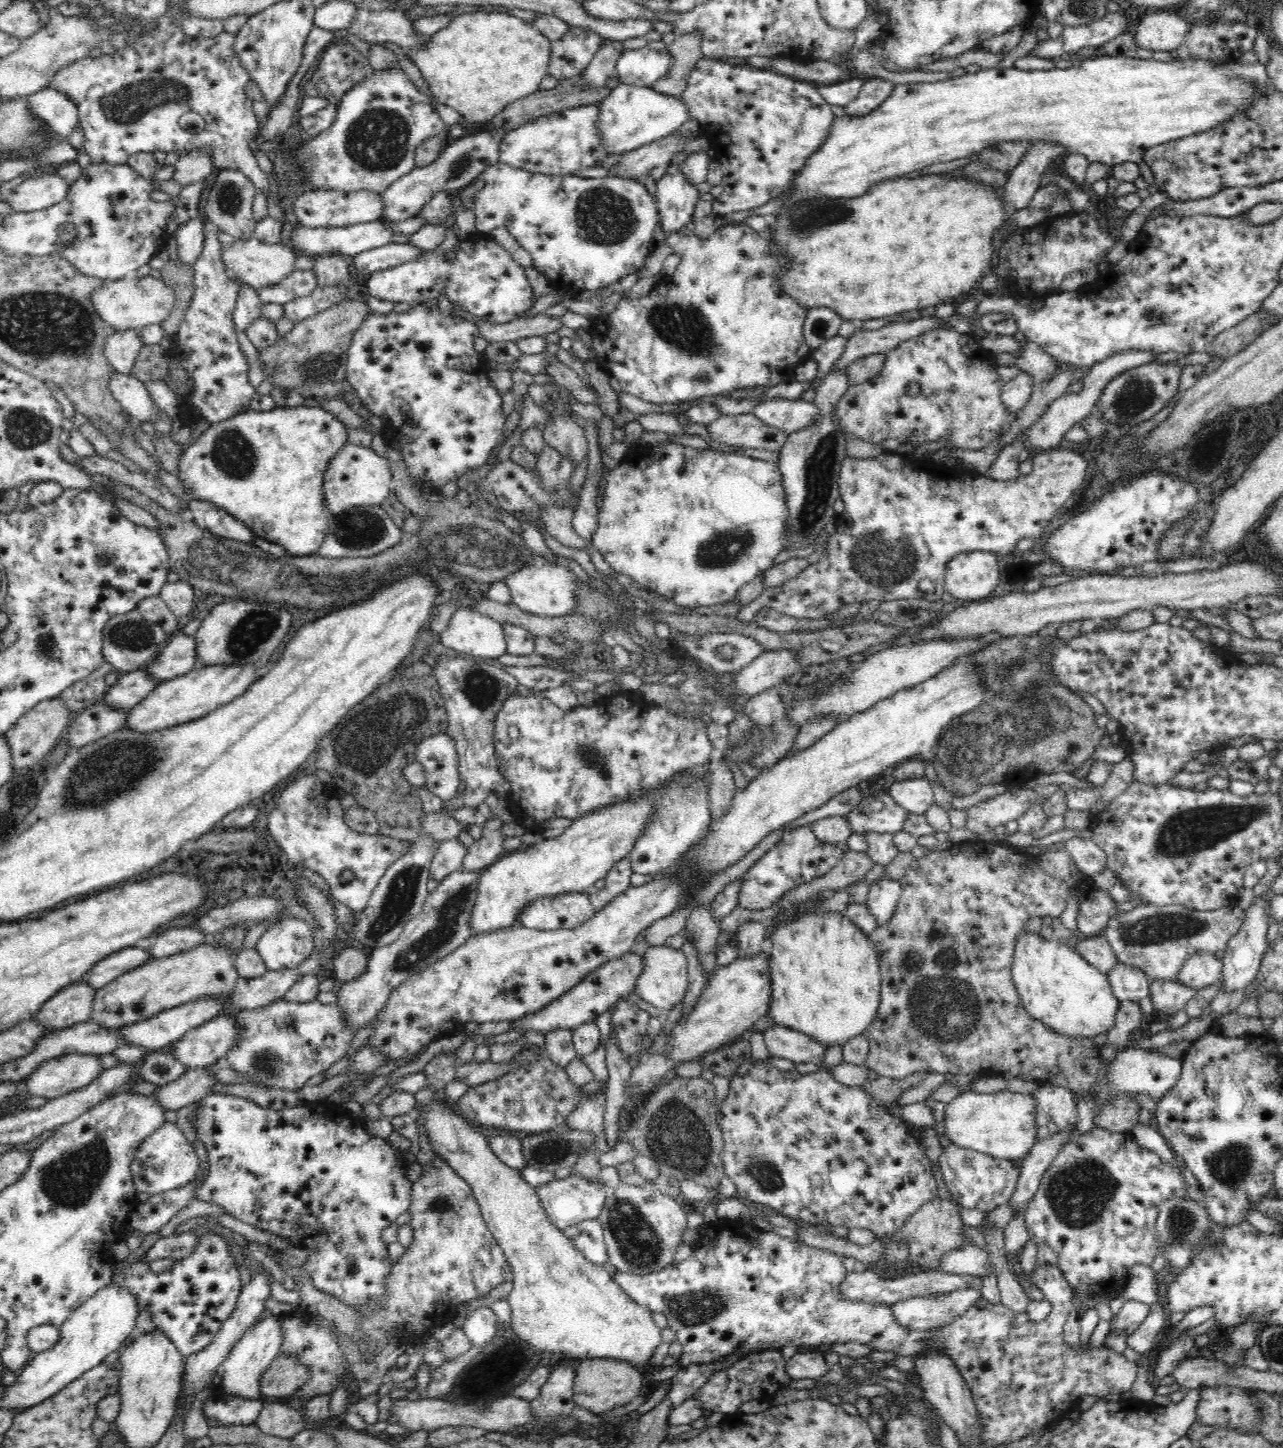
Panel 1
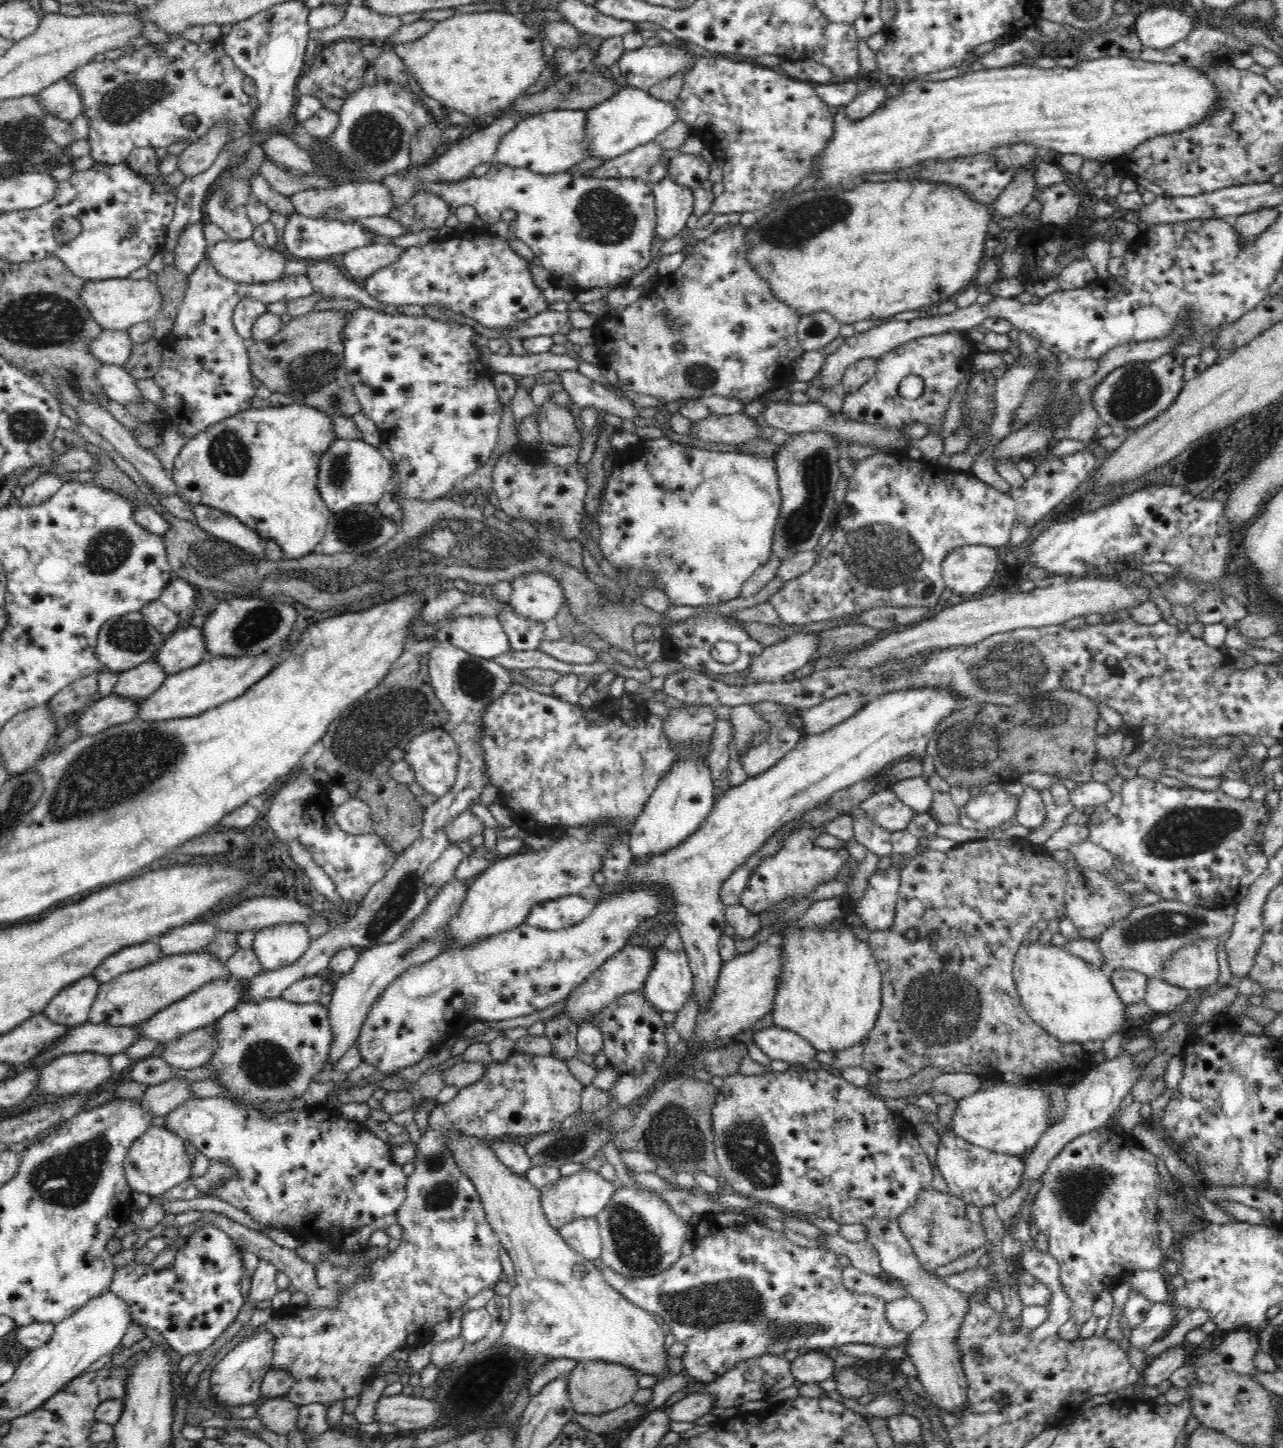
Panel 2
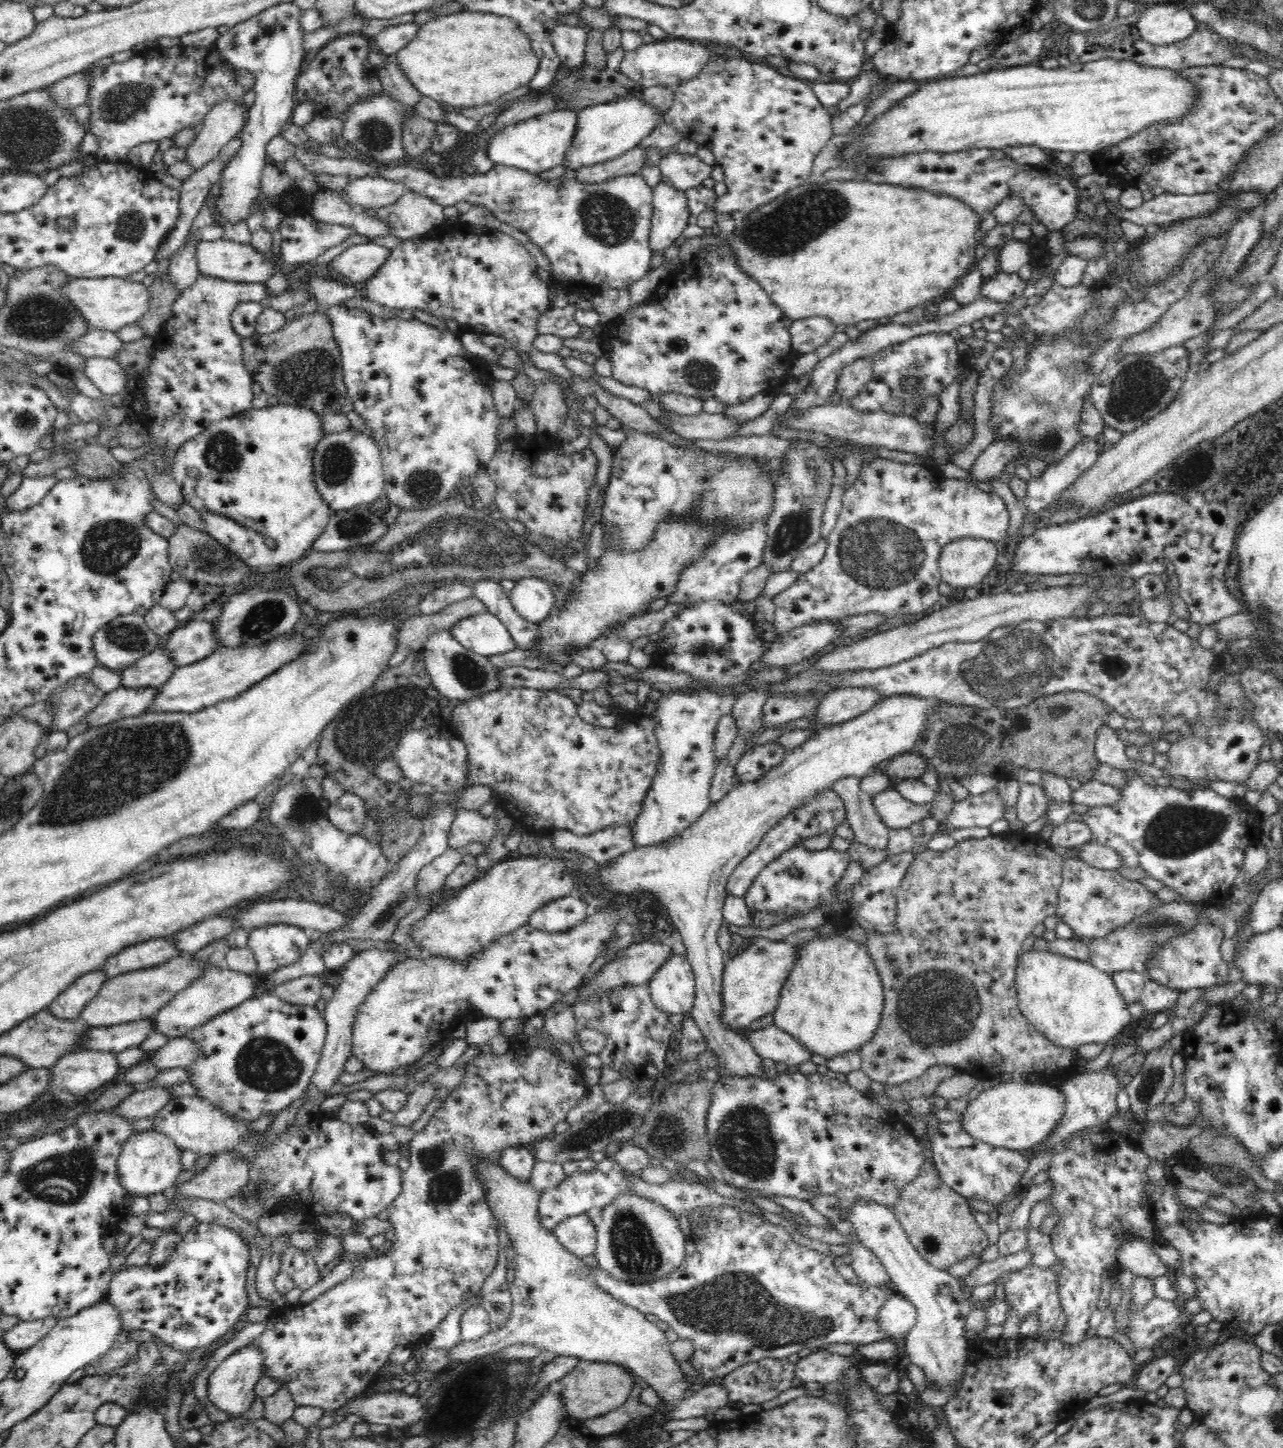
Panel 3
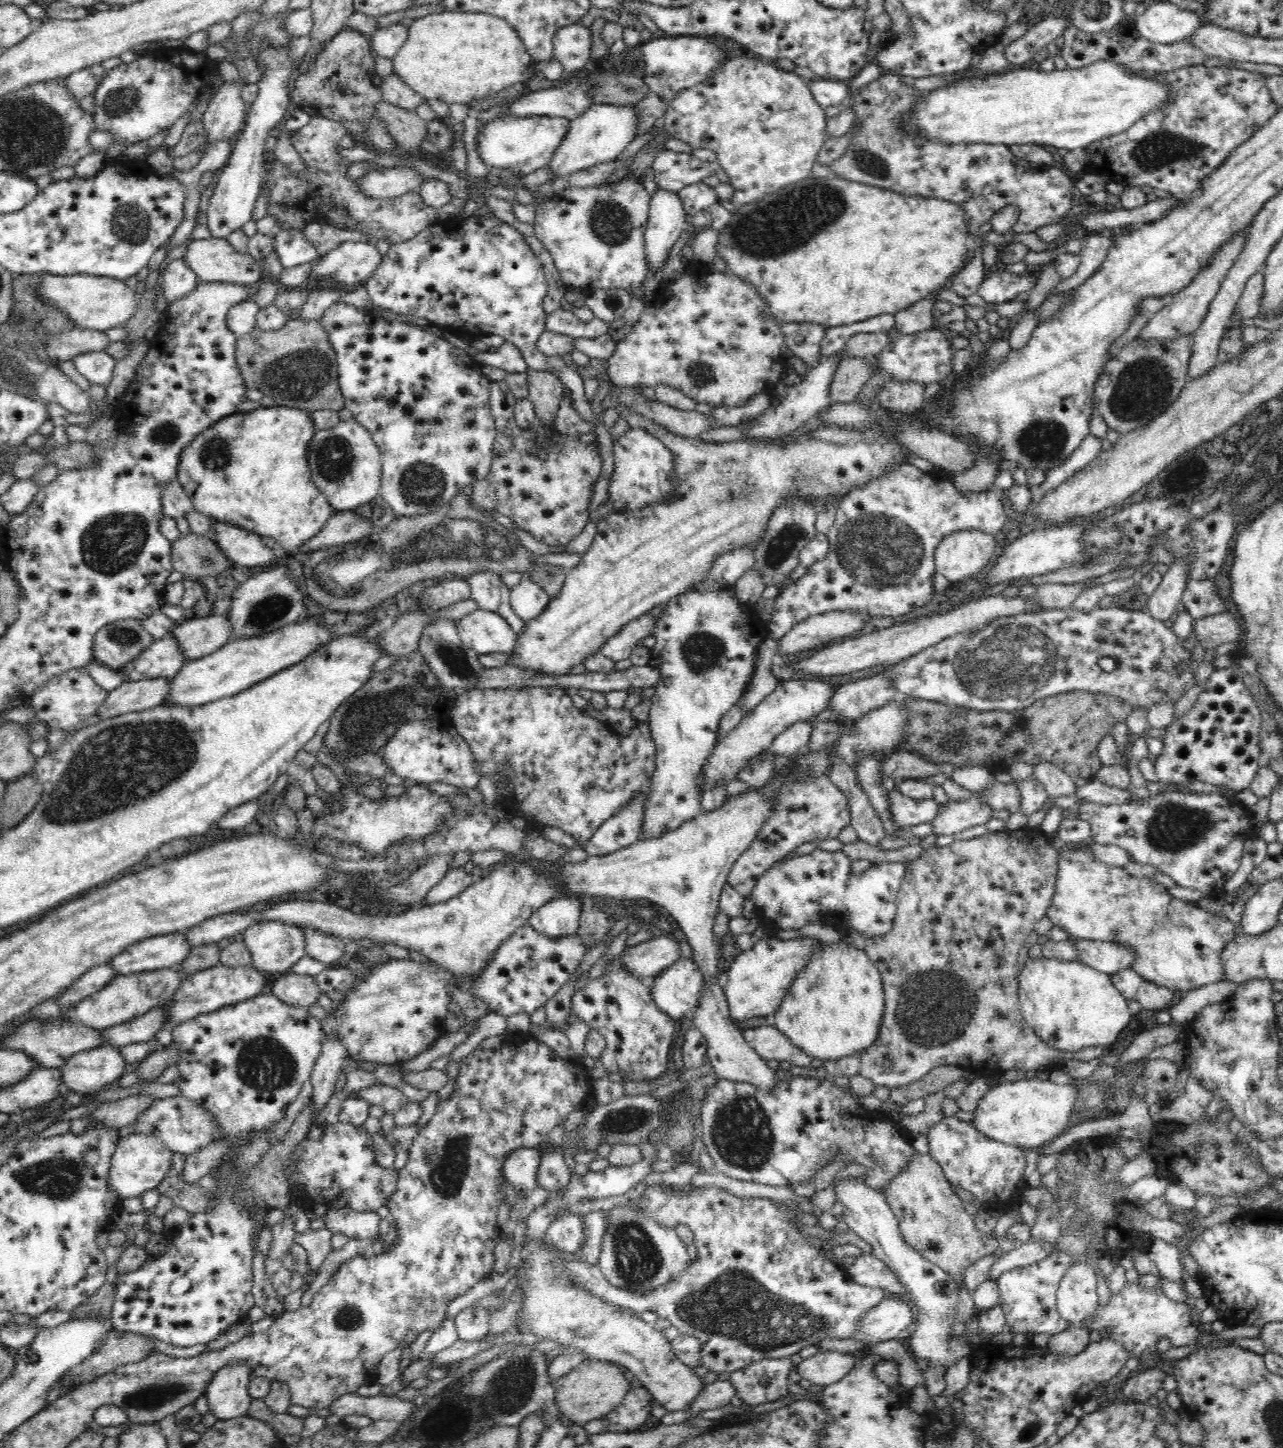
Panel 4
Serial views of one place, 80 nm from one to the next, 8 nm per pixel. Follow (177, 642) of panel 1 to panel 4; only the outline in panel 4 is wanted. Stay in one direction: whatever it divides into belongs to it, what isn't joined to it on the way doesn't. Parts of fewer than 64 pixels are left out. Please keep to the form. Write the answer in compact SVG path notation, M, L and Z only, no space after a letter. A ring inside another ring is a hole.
M222 614L222 616L208 615L204 618L194 616L192 619L186 619L177 628L174 628L174 631L170 634L178 642L178 647L182 649L186 662L188 662L217 652L224 644L231 640L231 632L232 627L227 619L227 615Z

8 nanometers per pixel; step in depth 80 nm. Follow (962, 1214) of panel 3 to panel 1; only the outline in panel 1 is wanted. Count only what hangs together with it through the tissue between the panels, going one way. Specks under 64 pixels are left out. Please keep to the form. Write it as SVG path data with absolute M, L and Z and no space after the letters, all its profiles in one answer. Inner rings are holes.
M936 1196L906 1220L906 1226L900 1232L902 1232L904 1238L908 1239L909 1260L915 1265L916 1269L936 1270L937 1264L946 1253L956 1247L961 1247L964 1243L973 1243L962 1234L962 1228L965 1224L961 1221L959 1215L960 1207L962 1206L952 1199L946 1201Z

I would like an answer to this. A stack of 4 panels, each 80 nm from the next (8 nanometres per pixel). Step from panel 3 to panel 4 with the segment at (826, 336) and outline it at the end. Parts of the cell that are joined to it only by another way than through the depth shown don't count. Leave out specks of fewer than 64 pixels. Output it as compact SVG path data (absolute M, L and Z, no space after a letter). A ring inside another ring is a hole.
M783 323L782 333L784 333L784 344L794 353L797 358L801 358L807 368L818 362L820 355L820 342L826 336L826 327L818 323Z

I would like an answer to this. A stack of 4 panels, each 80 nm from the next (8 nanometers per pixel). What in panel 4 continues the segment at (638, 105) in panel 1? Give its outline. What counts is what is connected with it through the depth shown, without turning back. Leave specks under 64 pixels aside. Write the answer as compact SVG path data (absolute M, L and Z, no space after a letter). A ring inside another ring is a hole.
M594 104L586 112L574 118L570 122L570 128L566 132L566 138L554 152L548 169L553 172L554 180L557 177L572 175L573 173L586 170L614 160L626 150L626 146L636 136L638 115L635 106L614 106L612 104Z

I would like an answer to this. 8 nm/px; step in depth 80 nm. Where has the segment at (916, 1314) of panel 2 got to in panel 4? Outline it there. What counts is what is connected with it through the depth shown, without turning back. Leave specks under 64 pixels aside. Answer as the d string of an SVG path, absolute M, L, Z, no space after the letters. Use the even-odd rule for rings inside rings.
M886 1296L878 1306L870 1308L862 1316L855 1339L872 1344L898 1338L898 1334L908 1329L915 1317L915 1309L906 1300Z

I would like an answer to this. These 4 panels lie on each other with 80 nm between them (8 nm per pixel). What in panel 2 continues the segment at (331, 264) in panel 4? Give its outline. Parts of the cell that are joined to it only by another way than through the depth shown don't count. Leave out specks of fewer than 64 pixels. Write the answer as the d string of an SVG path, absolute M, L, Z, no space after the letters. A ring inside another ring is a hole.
M374 243L354 248L343 255L342 266L354 281L362 284L374 272L394 264L404 250L404 247L396 246L394 243Z

